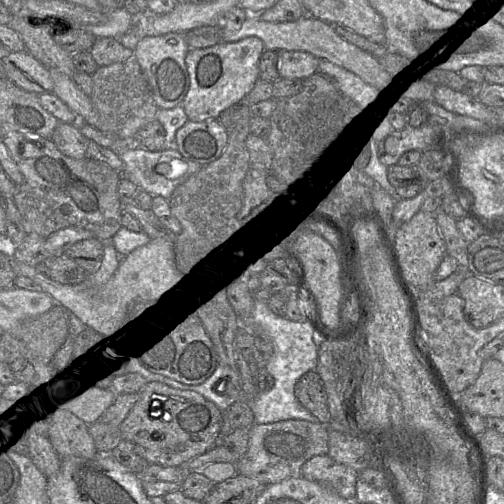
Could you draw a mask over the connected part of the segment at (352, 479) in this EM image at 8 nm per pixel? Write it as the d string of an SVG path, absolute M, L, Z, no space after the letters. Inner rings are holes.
M317 455L305 462L301 468L301 477L333 490L346 500L354 501L356 496L358 472L337 463L329 455Z

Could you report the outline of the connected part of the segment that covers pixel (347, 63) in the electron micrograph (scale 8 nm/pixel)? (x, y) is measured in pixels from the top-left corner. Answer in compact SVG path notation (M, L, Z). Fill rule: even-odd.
M250 14L238 30L232 30L223 24L219 27L221 42L237 42L247 37L258 37L263 41L266 50L307 52L318 59L328 60L347 69L382 91L382 78L385 76L385 71L376 57L342 38L336 33L332 24L326 21L305 15L296 21L273 23Z

